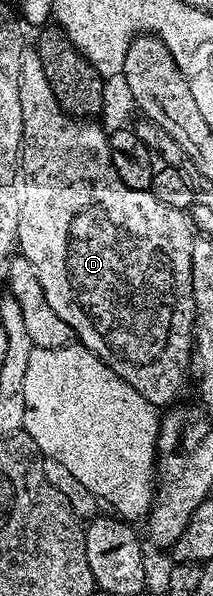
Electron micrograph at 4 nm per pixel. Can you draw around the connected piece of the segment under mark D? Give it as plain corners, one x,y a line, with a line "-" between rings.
35,50
25,51
20,71
20,97
22,98
22,146
20,147
20,166
18,169
18,234
16,244
19,255
25,256
34,266
38,274
38,282
42,282
42,290
46,290
46,302
50,302
54,314
72,328
73,337
93,354
114,374
118,374
127,384
134,386
138,394
157,406
168,406
180,392
184,384
184,372
190,368
190,353
194,348
194,321
196,307
192,297
192,259
190,250
194,239
194,225
189,213
183,208
166,206
150,190
134,190
122,182
118,170
112,161
112,145
109,133
88,118
77,118
69,114
64,105
60,103
50,82
46,70
40,61
40,53

